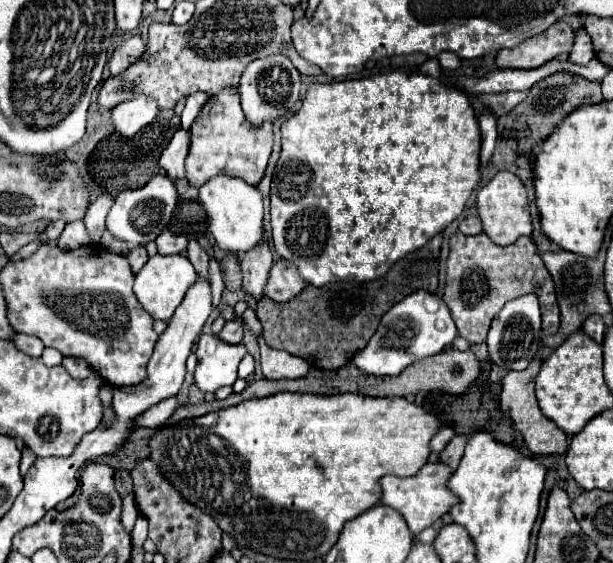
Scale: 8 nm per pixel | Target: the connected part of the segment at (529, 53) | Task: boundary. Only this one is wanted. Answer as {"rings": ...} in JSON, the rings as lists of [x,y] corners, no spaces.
{"rings":[[[559,21],[543,31],[543,35],[525,39],[519,47],[499,51],[495,63],[499,69],[535,69],[559,55],[567,55],[571,47],[573,29],[567,23]]]}

